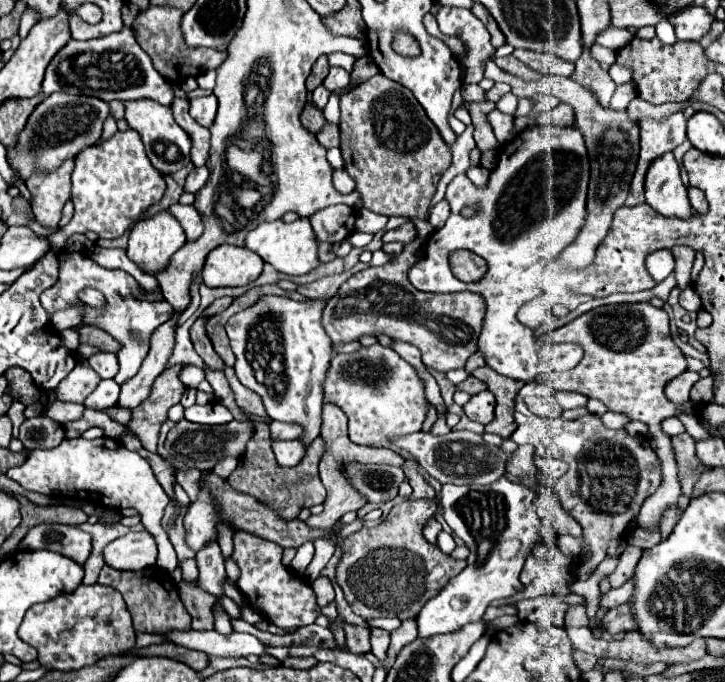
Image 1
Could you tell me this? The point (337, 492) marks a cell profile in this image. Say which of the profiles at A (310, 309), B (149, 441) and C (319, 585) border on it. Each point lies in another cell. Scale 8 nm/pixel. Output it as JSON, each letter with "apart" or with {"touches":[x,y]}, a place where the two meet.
{"A":{"touches":[321,419]},"B":"apart","C":"apart"}

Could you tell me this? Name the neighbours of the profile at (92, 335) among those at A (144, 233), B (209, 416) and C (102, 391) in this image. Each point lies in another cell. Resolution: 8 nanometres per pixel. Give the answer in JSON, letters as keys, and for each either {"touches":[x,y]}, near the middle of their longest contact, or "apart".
{"A":"apart","B":"apart","C":"apart"}

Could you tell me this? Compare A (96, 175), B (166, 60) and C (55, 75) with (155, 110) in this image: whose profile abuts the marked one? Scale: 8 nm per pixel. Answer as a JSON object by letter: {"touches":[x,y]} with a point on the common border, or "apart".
{"A":{"touches":[145,151]},"B":"apart","C":{"touches":[149,99]}}

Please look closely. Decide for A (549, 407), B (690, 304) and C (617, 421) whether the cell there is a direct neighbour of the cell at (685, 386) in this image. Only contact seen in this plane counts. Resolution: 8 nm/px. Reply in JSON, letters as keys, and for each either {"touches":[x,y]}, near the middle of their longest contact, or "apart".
{"A":{"touches":[668,397]},"B":"apart","C":"apart"}

